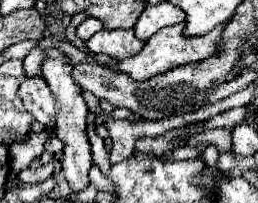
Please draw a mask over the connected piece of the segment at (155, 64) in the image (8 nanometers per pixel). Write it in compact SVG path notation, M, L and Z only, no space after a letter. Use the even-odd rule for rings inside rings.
M179 22L179 24L173 24L173 26L167 26L163 30L159 30L157 34L153 34L145 46L141 48L139 54L131 56L131 58L125 58L125 60L119 60L119 66L115 66L113 70L121 70L129 76L133 76L135 80L147 80L151 76L157 76L157 74L163 74L163 72L169 72L177 66L185 66L185 64L195 64L195 62L203 62L211 56L217 54L219 50L219 42L221 42L221 34L225 30L227 22L219 24L217 28L213 28L209 34L205 36L185 36L183 34L183 28L185 28L185 22Z

